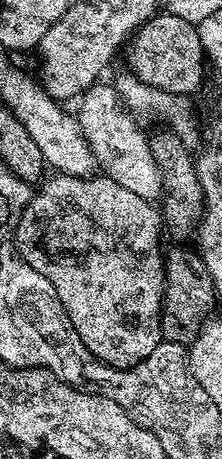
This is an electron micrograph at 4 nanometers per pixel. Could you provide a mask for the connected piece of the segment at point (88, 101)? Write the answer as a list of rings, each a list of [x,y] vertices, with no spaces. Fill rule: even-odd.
[[[102,81],[97,82],[81,96],[80,113],[76,115],[80,129],[105,176],[129,188],[134,195],[151,202],[159,200],[163,194],[163,185],[157,161],[150,151],[149,136],[142,131],[137,116],[121,100],[115,86],[104,84]]]

